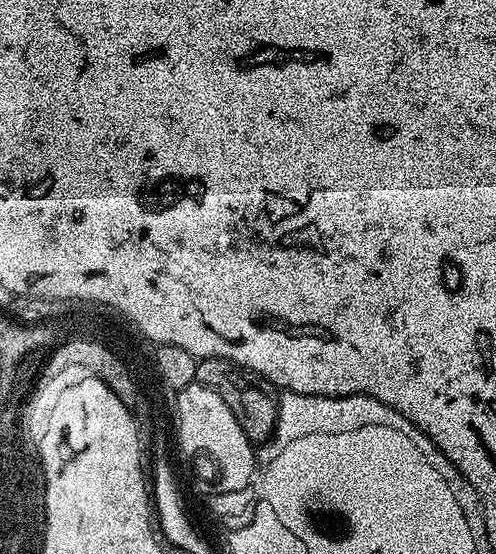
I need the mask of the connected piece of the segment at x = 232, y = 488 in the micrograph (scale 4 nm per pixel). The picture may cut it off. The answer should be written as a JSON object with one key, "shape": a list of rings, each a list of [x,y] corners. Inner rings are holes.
{"shape":[[[197,383],[186,386],[174,398],[180,402],[177,417],[181,423],[181,439],[184,445],[187,449],[205,449],[211,455],[224,491],[237,494],[243,490],[257,469],[257,453],[254,451],[253,441],[248,439],[242,426],[238,426],[238,418],[234,418],[230,406],[226,406],[226,402],[222,402],[222,398],[214,394],[214,390]]]}

